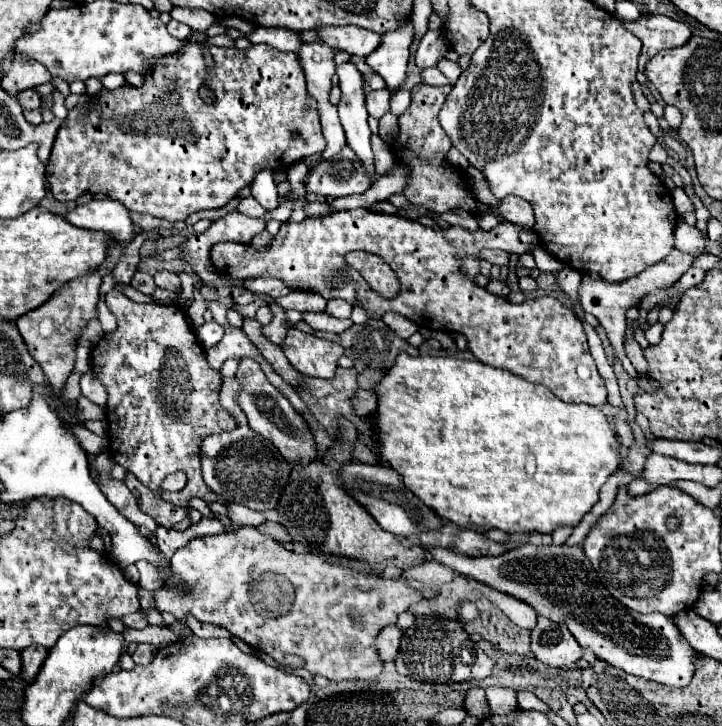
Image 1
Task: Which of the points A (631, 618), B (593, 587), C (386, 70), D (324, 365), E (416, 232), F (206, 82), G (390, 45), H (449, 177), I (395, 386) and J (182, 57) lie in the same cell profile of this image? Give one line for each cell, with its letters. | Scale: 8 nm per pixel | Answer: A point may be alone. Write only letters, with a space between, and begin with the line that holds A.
A B
C G
D
E
F J
H
I

